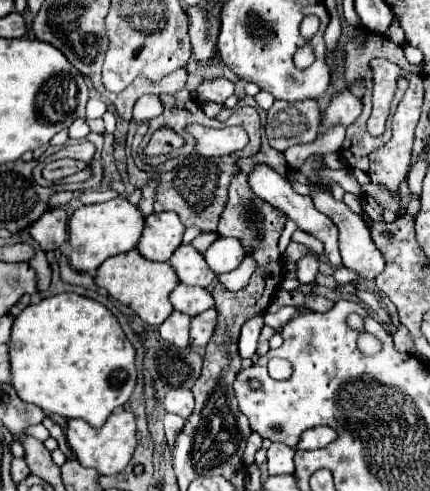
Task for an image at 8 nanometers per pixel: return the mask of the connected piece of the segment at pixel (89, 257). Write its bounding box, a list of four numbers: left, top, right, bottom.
[68,197,144,273]

